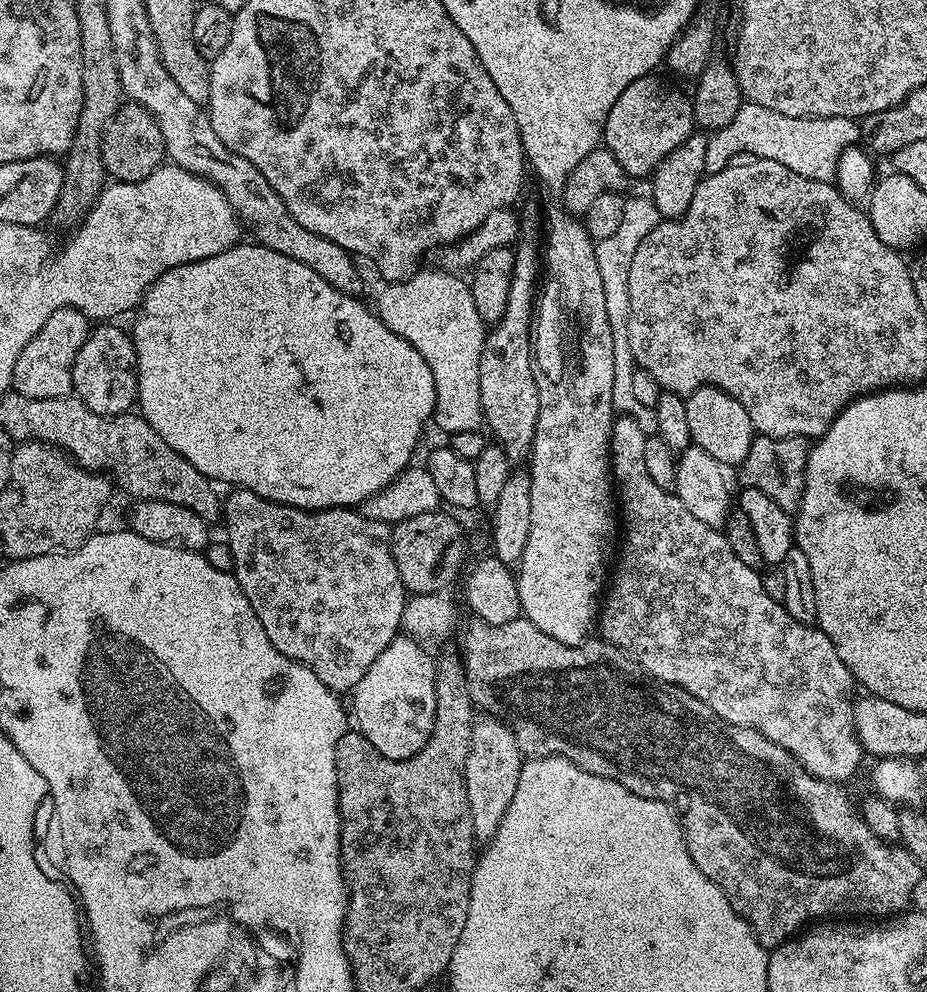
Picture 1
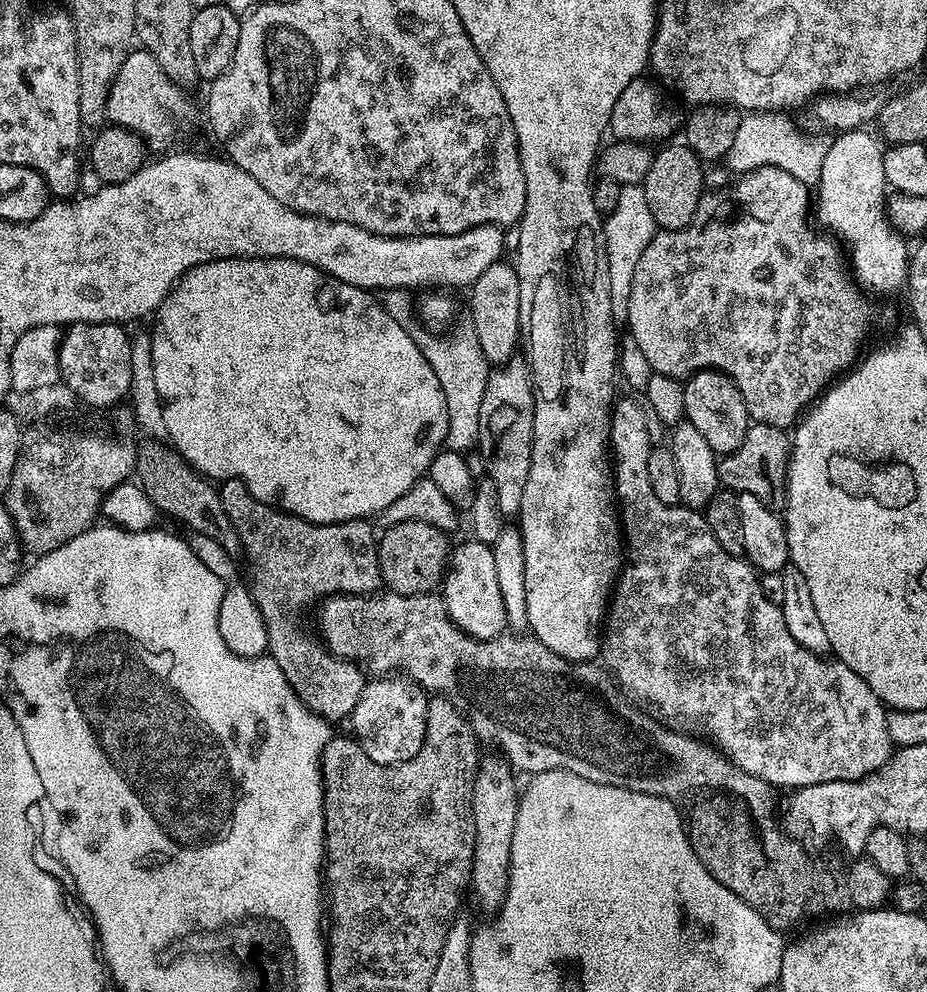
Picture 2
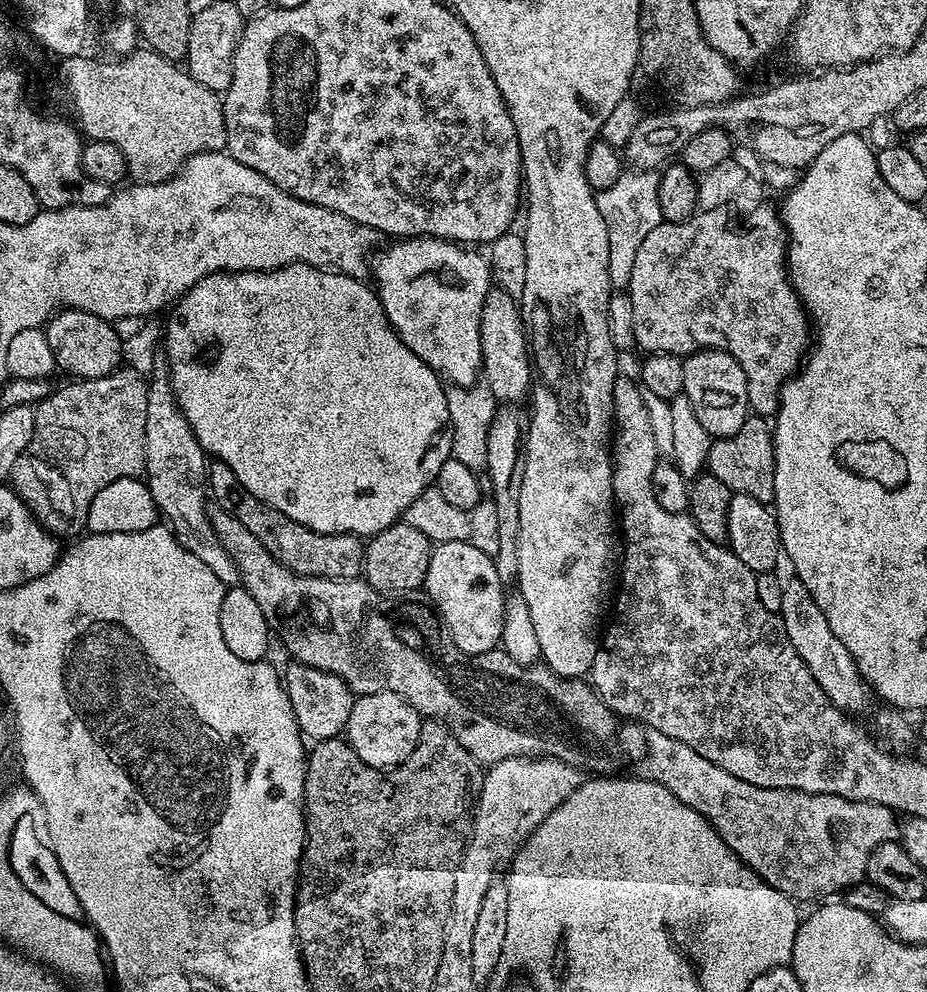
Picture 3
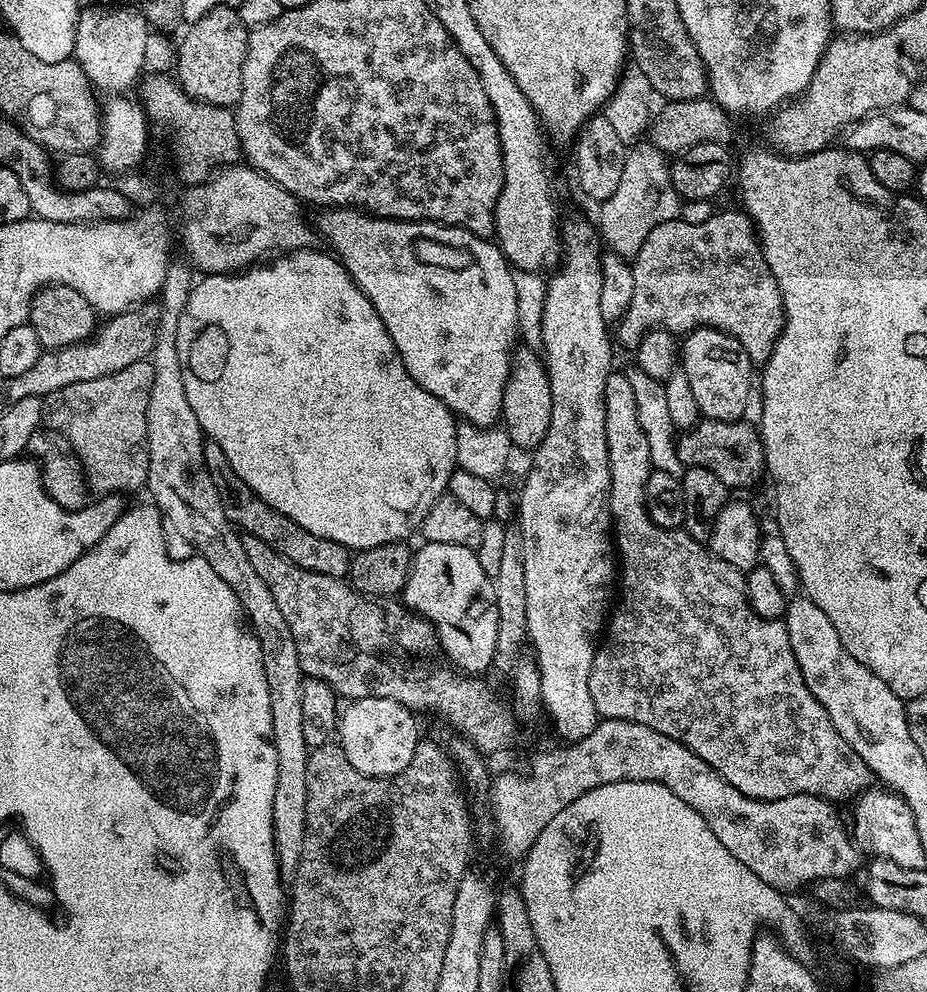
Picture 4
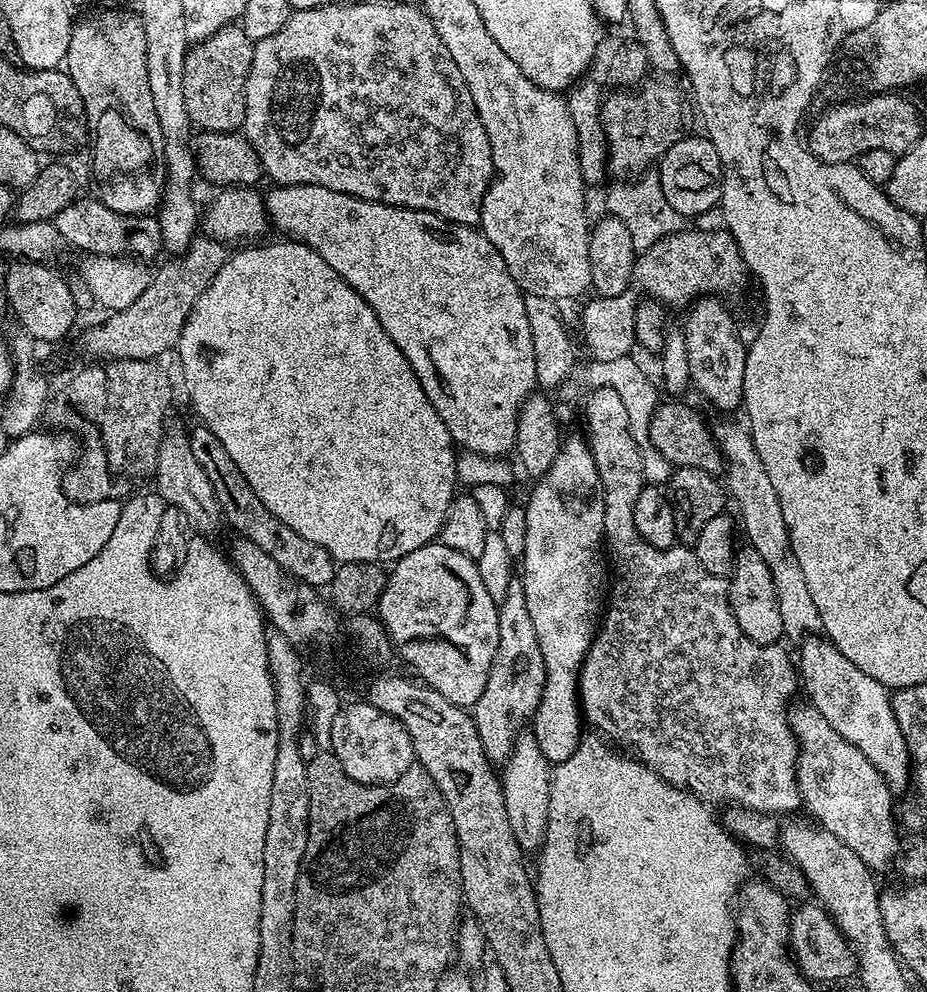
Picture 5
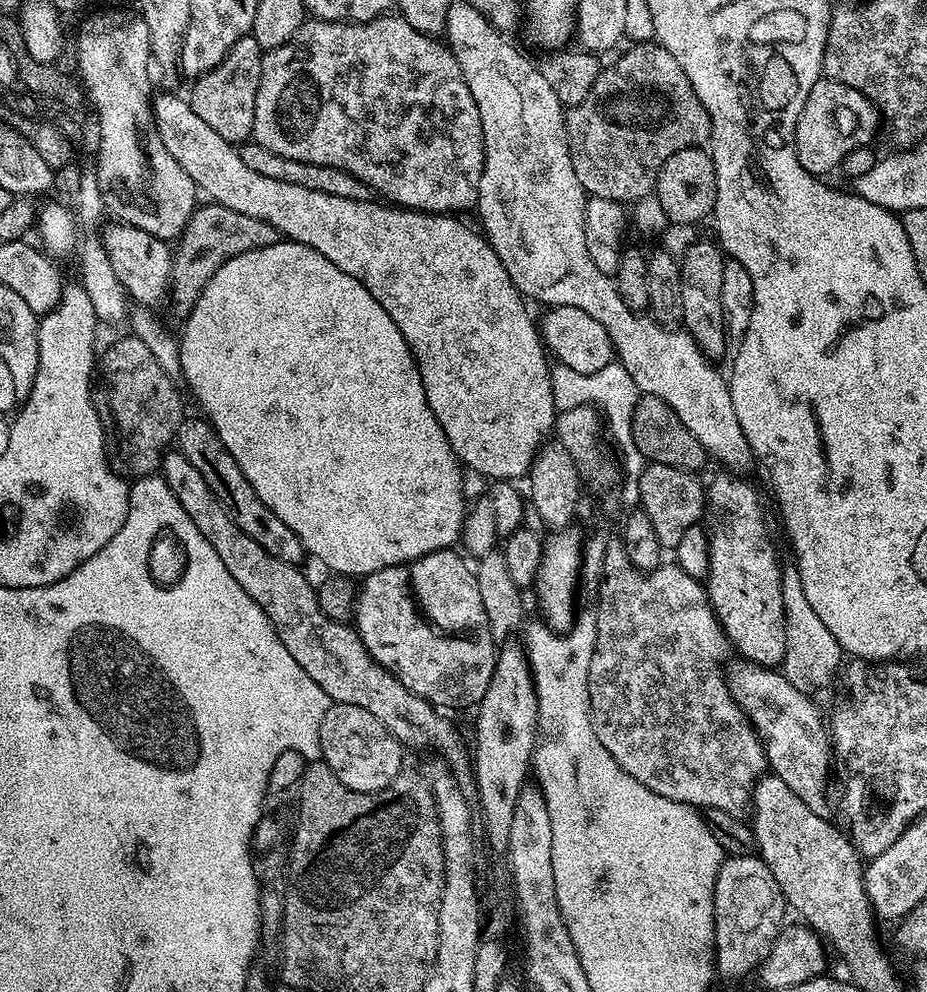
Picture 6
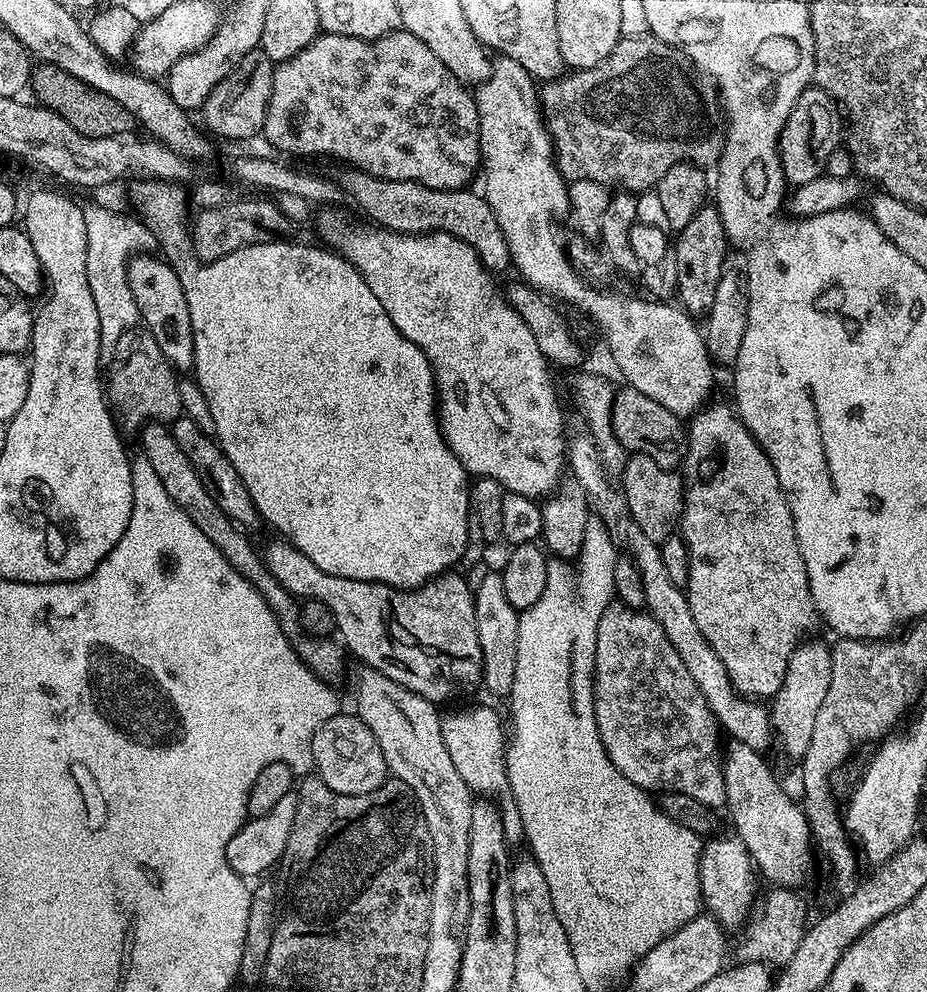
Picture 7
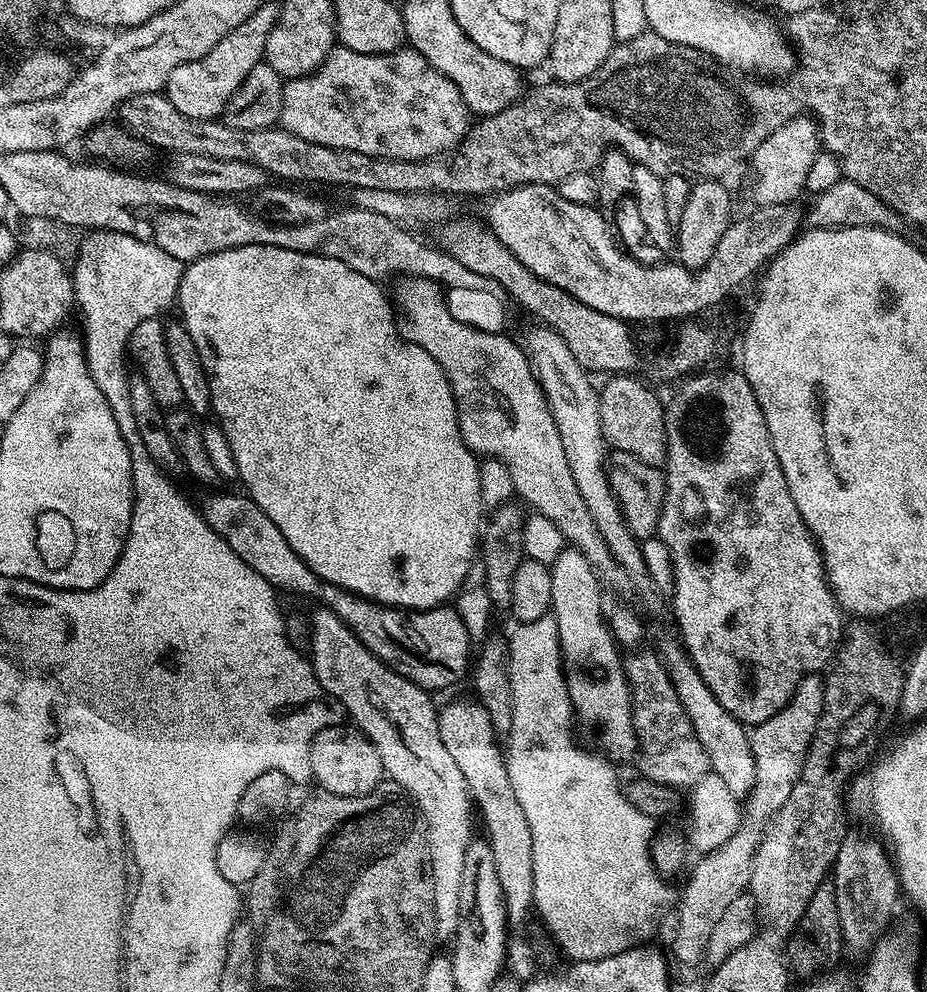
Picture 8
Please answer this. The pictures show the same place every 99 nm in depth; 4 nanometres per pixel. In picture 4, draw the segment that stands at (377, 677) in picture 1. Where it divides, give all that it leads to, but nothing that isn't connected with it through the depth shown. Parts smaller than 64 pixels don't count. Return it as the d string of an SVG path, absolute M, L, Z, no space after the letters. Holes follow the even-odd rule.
M362 698L351 701L347 706L349 708L345 712L343 709L338 716L338 743L340 749L346 754L350 766L354 766L354 770L374 778L387 778L402 774L402 770L406 770L406 766L410 766L416 745L422 739L420 728L416 725L417 713L413 712L411 708L407 708L402 702L394 702L390 698Z

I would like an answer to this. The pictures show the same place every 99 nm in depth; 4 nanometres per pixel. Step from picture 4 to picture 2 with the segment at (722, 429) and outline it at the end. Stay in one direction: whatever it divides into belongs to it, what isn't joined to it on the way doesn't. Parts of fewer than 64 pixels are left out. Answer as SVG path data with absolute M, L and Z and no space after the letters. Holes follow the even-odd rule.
M749 423L742 446L719 457L716 469L721 485L727 491L737 494L754 494L758 502L766 505L771 512L783 513L788 489L788 456L792 453L789 433L778 426Z

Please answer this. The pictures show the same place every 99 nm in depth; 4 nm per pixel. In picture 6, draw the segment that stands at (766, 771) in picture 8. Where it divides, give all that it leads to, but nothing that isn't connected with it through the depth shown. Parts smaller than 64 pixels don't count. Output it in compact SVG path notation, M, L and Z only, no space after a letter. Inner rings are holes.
M788 562L780 569L782 578L782 610L786 626L786 650L782 671L786 679L798 690L812 694L815 688L824 688L832 675L841 667L842 653L834 634L826 630L826 625L814 614L810 602L806 598L806 590L802 590L802 578L795 563Z

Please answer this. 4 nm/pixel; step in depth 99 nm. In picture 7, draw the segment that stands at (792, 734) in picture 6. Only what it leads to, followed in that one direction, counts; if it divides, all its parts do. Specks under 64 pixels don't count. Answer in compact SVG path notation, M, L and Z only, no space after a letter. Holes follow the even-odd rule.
M581 430L576 437L569 439L566 444L566 464L570 469L573 479L576 479L586 490L588 495L589 509L603 521L608 531L612 533L612 539L616 541L621 549L632 552L631 559L636 565L638 574L642 578L642 590L644 591L644 608L651 612L652 617L657 620L664 631L664 638L678 650L682 658L682 666L690 670L690 676L702 690L702 696L710 706L710 710L716 716L716 723L725 733L729 732L732 740L742 742L750 746L750 750L764 754L768 747L774 744L774 729L772 718L767 707L763 703L747 696L741 696L736 687L730 682L728 672L722 666L718 654L702 638L702 630L698 630L698 625L694 622L694 614L690 614L690 602L685 589L674 586L670 582L670 574L660 553L661 545L654 543L642 530L633 522L632 516L628 512L628 503L624 501L624 493L617 487L612 488L608 479L610 473L604 467L600 451L595 440L587 431Z

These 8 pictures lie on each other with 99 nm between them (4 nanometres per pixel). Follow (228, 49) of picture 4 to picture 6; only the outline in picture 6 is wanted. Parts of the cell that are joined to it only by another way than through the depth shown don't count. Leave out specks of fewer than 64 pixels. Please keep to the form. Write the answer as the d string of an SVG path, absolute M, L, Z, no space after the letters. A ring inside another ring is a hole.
M252 35L242 37L222 58L214 70L195 77L190 95L194 114L206 122L226 142L243 145L252 136L254 130L254 98L258 98L258 82L262 78L262 62L265 49L258 46Z

